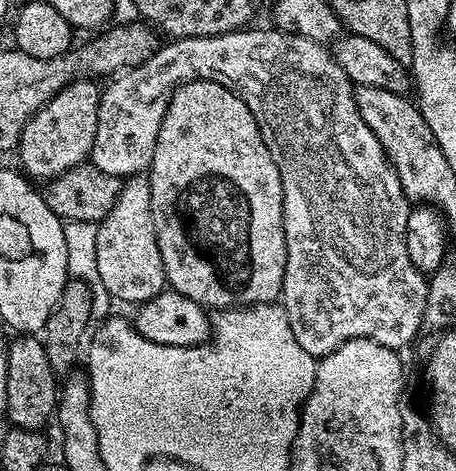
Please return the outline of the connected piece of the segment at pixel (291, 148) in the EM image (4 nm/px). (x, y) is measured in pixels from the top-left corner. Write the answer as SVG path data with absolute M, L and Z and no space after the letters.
M277 29L270 31L229 31L216 37L188 37L187 39L175 39L166 41L158 48L158 52L148 61L144 61L139 67L131 67L129 71L121 72L107 87L103 86L98 100L98 120L96 121L96 141L92 141L89 162L104 174L112 174L119 177L129 177L145 172L150 166L154 150L156 149L156 137L160 133L160 125L164 121L164 113L168 109L170 99L174 91L182 83L190 83L193 79L203 79L224 85L230 91L235 91L252 109L252 117L256 117L256 125L260 129L260 137L264 137L264 145L268 145L268 153L272 153L272 161L276 161L276 169L280 169L282 178L282 216L284 217L284 233L286 234L286 264L284 265L284 281L280 302L286 310L288 321L292 325L292 333L296 341L300 341L301 347L307 353L321 357L332 353L344 341L353 339L371 339L385 347L403 349L414 338L418 331L423 330L424 305L428 301L428 279L421 271L412 265L412 257L408 257L408 245L406 244L406 230L408 229L408 217L412 210L412 204L406 198L404 189L398 180L398 174L390 159L384 153L380 141L376 141L376 133L364 125L364 117L360 117L360 109L354 100L355 84L336 65L334 56L329 46L317 43L311 39L305 39L302 35L289 35Z

